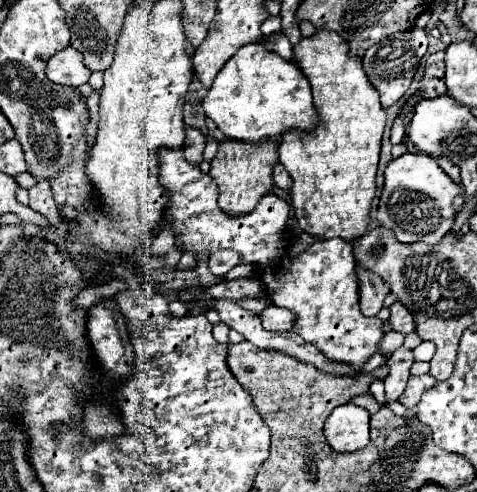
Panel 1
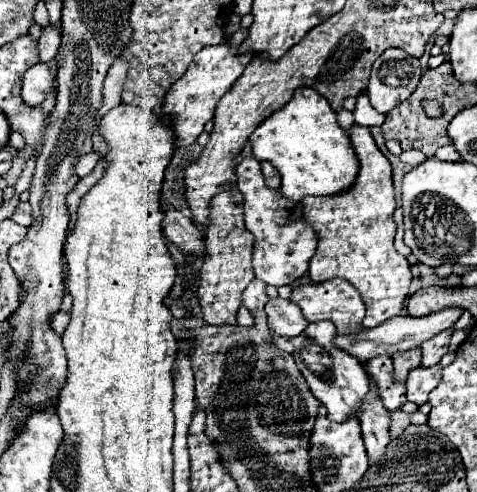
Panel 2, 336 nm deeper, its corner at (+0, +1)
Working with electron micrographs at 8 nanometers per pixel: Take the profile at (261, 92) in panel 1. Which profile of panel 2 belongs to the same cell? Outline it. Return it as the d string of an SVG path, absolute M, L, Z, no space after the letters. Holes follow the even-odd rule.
M310 87L298 89L286 107L272 113L262 125L258 125L250 143L256 159L270 161L280 171L280 191L292 201L302 201L308 195L328 197L348 191L360 171L350 135L338 125L330 103Z

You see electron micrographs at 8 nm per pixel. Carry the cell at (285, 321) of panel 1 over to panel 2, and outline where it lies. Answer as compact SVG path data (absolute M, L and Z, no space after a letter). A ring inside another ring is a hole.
M330 321L310 323L302 335L292 339L292 345L294 345L294 361L302 371L312 395L328 409L328 419L340 423L346 421L348 417L356 417L356 411L362 399L366 397L366 391L370 391L370 379L358 359L332 345L334 333L336 327Z

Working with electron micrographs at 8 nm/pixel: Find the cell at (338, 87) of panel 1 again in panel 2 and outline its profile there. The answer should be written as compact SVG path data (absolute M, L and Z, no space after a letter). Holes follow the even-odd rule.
M354 125L350 129L350 137L360 161L358 181L350 191L332 197L306 197L302 201L304 219L318 233L318 249L310 259L308 275L312 283L342 277L354 285L366 303L362 325L376 327L394 315L408 315L404 301L408 297L412 273L406 257L402 257L392 245L396 233L396 223L392 219L396 197L390 161L376 147L368 127Z

